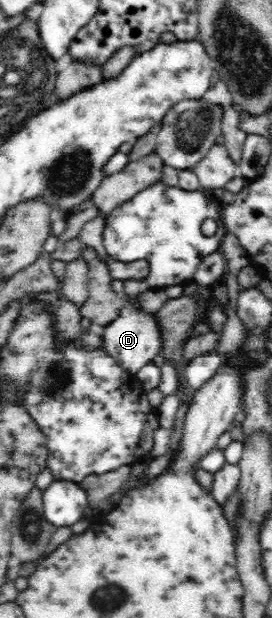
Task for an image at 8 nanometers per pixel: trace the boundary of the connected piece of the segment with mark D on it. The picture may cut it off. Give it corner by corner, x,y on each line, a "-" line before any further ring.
126,293
120,297
123,299
124,307
120,311
120,316
105,327
103,349
112,359
116,359
123,369
127,369
130,373
137,373
142,367
152,363
156,356
161,355
164,347
162,330
156,315
140,310
132,304
132,300

